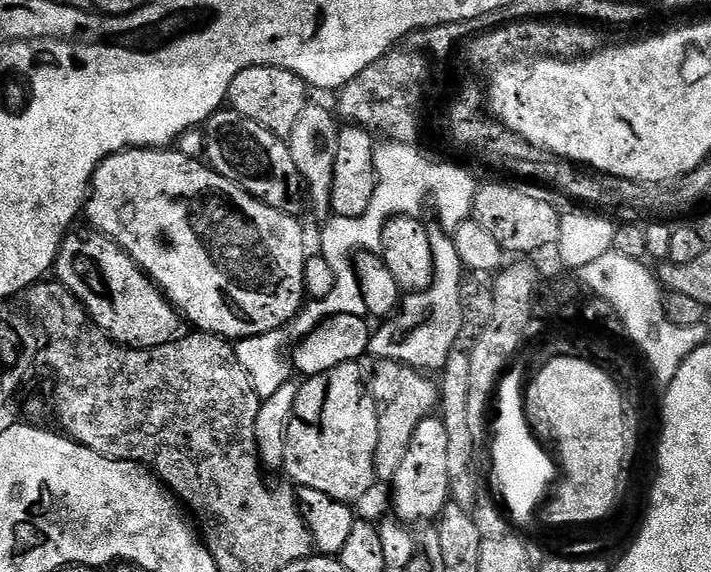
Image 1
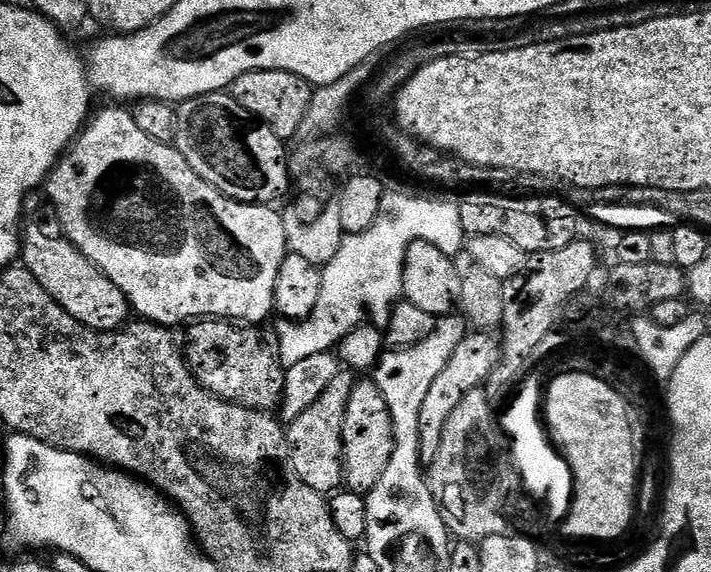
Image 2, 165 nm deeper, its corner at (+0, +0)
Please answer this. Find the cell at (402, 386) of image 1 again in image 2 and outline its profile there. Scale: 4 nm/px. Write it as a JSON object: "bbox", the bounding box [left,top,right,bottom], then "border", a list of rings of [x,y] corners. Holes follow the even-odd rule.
{"bbox":[342,378,394,497],"border":[[[360,378],[353,383],[348,404],[344,407],[342,442],[344,484],[347,491],[367,497],[368,492],[374,490],[374,486],[378,486],[378,478],[382,478],[386,465],[390,462],[390,454],[394,454],[394,426],[390,410],[386,406],[386,398],[382,398],[378,390],[375,379]]]}

